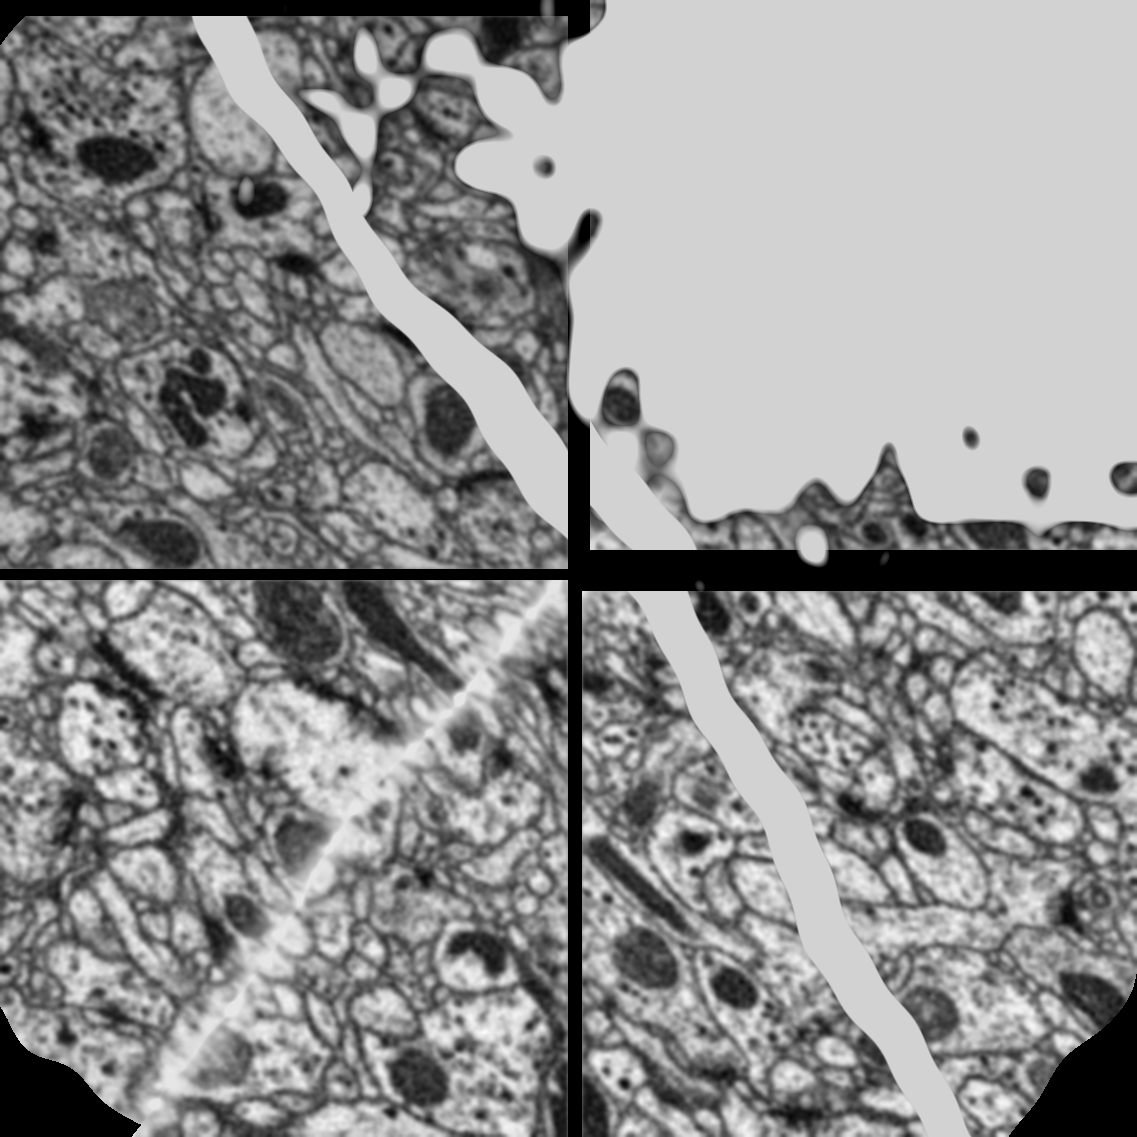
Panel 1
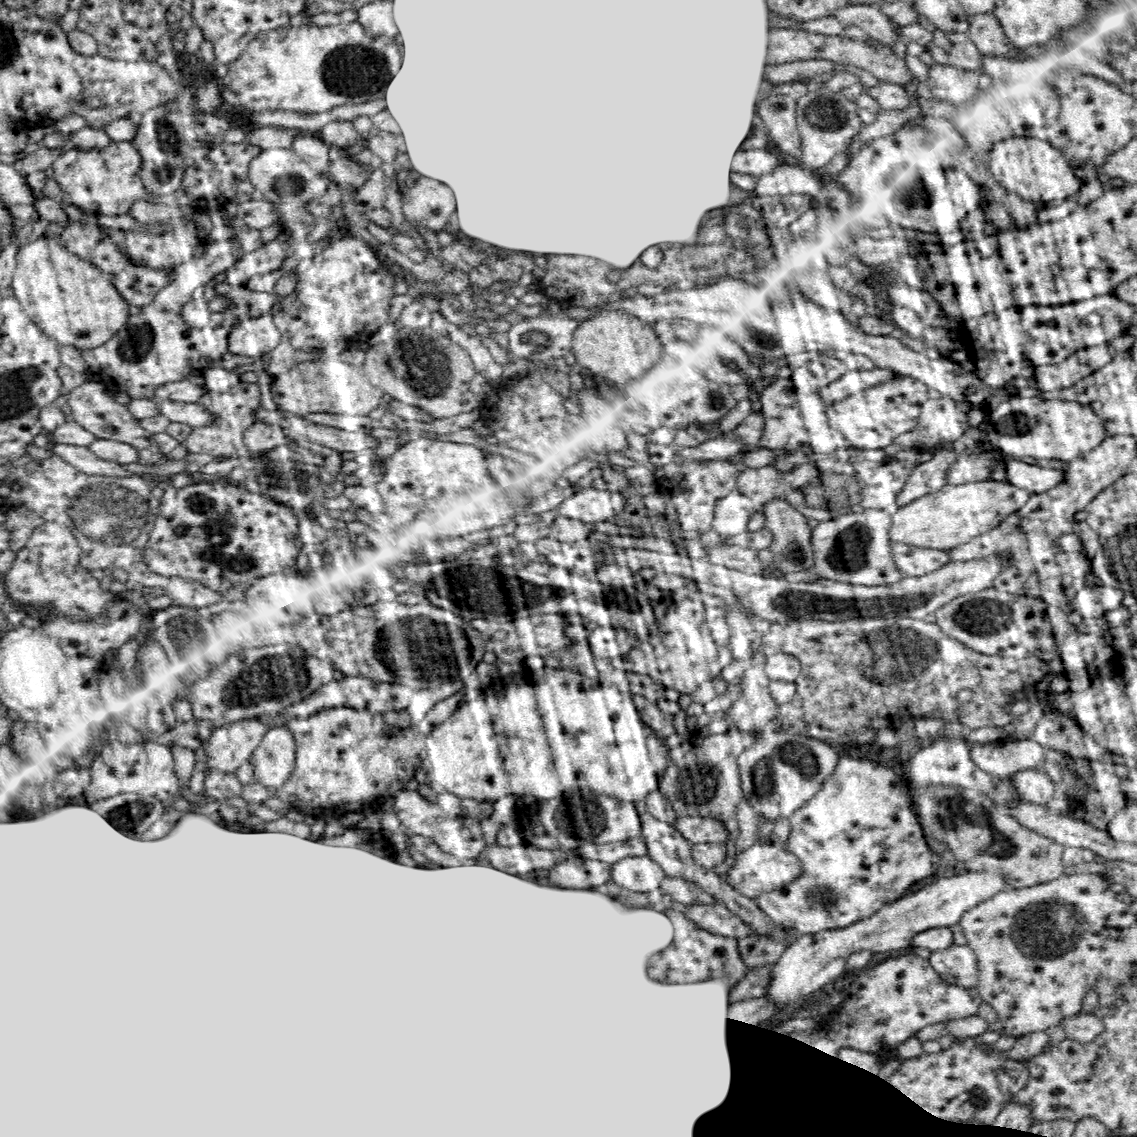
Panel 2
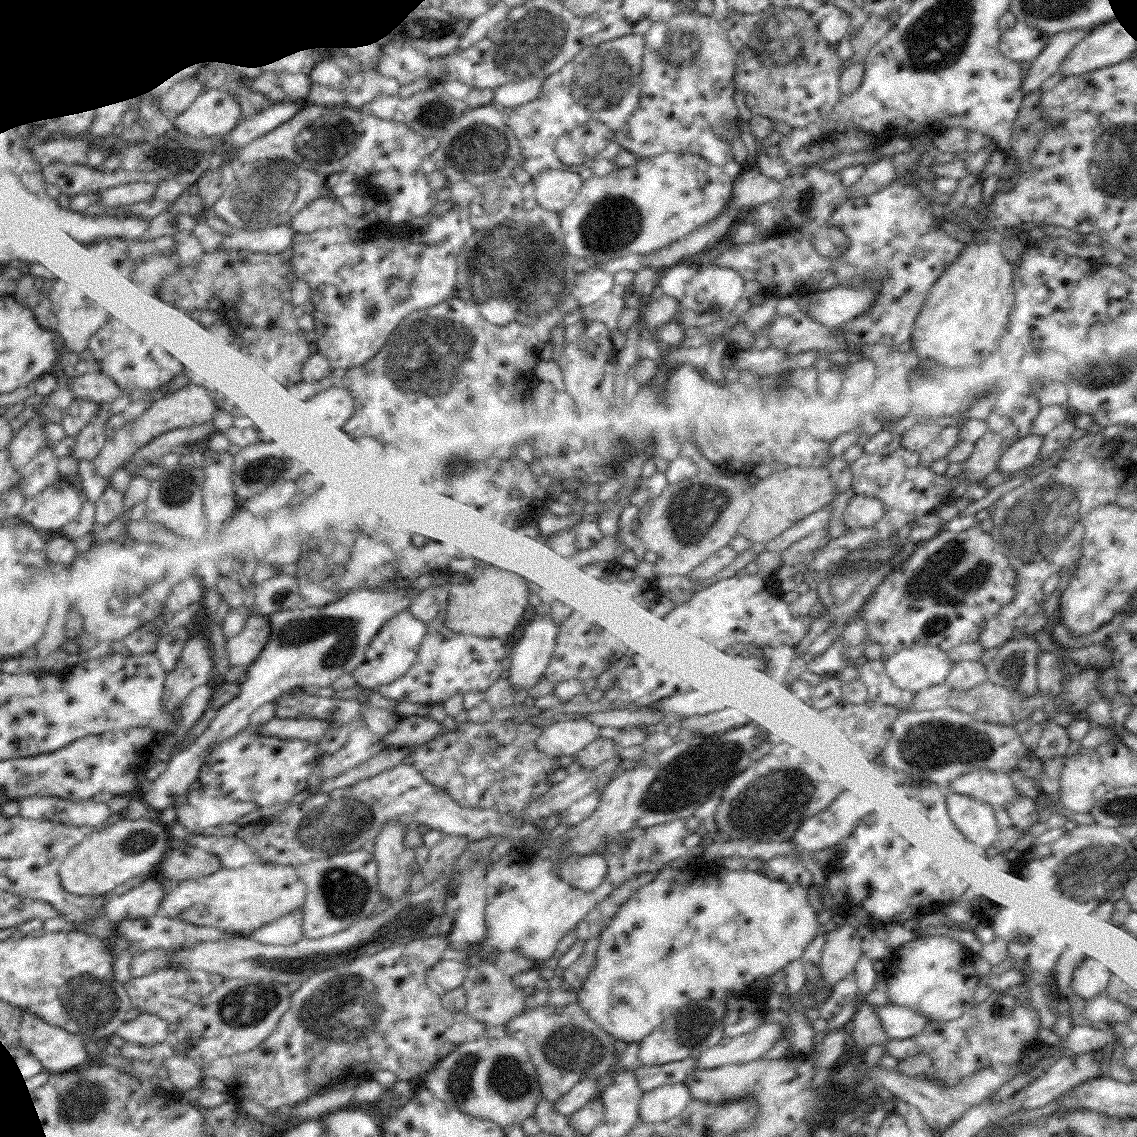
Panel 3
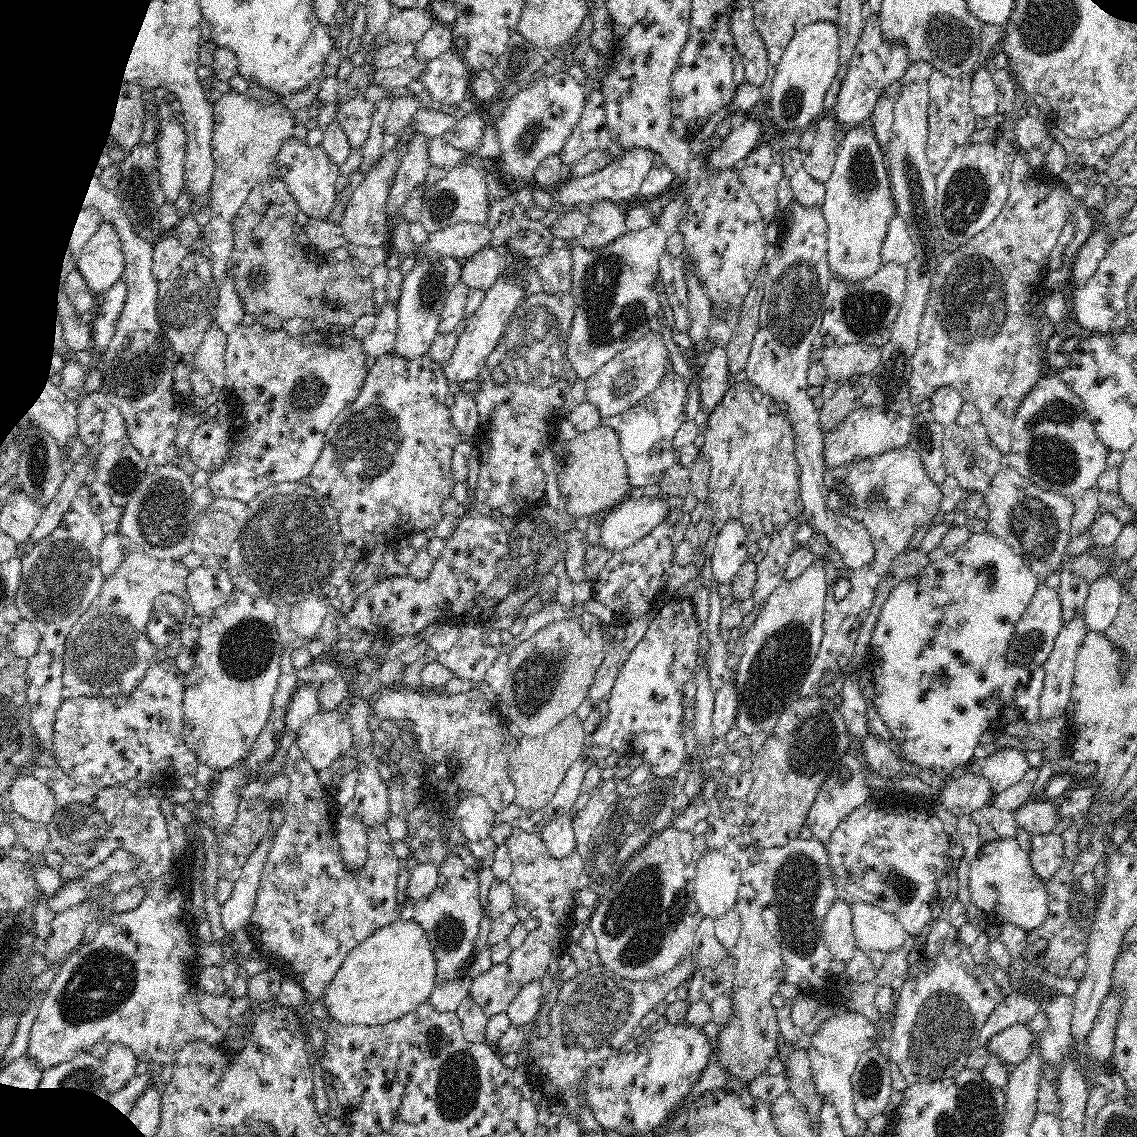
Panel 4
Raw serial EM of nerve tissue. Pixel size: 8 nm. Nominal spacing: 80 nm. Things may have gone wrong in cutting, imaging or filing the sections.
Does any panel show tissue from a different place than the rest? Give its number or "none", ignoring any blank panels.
none

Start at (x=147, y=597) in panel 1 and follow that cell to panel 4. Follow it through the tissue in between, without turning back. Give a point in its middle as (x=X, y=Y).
(x=874, y=929)

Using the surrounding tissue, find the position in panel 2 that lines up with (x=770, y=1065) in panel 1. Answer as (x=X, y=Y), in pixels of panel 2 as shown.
(x=1063, y=648)

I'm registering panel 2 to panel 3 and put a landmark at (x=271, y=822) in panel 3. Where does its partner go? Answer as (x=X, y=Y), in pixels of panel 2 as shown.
(x=887, y=464)

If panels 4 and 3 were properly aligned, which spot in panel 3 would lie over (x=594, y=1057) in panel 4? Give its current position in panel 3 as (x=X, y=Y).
(x=1087, y=519)

